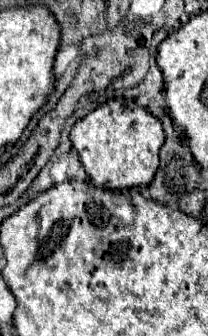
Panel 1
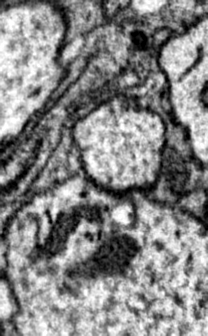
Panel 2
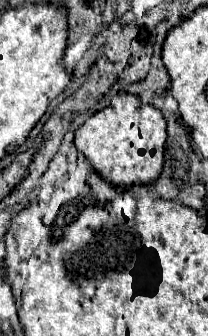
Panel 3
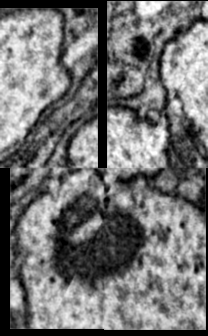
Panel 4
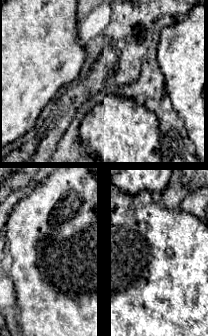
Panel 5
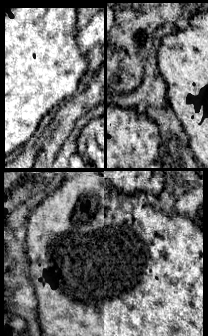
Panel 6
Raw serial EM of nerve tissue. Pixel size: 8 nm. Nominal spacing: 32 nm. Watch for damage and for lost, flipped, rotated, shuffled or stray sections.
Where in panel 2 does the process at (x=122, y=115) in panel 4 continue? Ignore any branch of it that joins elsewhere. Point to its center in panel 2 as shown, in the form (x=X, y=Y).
(x=123, y=145)

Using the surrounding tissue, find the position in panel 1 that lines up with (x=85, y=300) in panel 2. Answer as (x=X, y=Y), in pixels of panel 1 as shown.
(x=84, y=299)

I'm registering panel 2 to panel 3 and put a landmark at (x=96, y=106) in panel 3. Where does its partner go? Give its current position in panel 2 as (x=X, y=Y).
(x=99, y=98)

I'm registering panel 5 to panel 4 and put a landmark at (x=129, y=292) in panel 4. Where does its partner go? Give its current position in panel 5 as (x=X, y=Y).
(x=135, y=307)

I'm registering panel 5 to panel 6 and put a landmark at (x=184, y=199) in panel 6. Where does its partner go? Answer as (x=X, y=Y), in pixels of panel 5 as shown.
(x=190, y=198)

